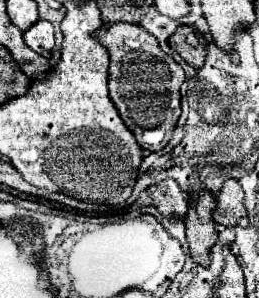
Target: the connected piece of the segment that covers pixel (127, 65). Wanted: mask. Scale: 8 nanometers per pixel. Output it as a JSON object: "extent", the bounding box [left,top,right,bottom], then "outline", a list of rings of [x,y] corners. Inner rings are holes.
{"extent":[93,23,185,151],"outline":[[[105,23],[105,27],[97,29],[93,35],[97,35],[109,51],[109,97],[123,123],[135,135],[139,147],[147,151],[161,151],[169,143],[171,131],[181,115],[179,87],[185,81],[181,65],[159,49],[159,43],[151,33],[133,23]]]}

